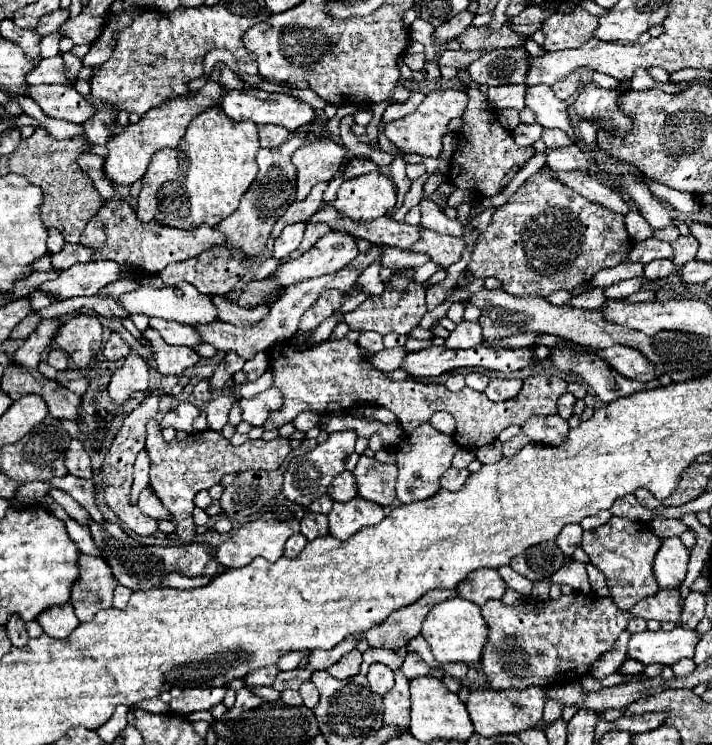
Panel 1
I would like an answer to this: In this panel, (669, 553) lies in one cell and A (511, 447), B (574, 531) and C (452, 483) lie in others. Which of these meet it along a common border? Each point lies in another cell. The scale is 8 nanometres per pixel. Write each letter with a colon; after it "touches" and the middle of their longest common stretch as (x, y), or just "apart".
A: apart
B: apart
C: apart

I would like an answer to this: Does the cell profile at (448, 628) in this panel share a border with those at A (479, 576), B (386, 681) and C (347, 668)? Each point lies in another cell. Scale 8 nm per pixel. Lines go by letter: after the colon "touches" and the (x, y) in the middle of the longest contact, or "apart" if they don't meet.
A: touches (468, 600)
B: apart
C: apart

